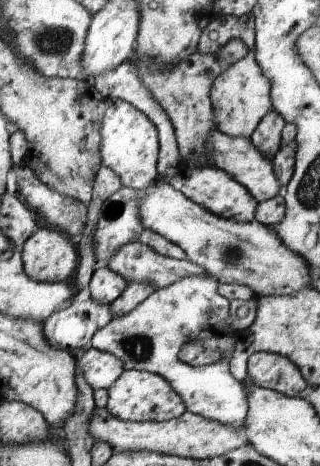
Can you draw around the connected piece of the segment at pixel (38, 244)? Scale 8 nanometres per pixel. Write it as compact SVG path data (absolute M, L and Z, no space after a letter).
M56 228L37 229L22 245L24 272L39 282L71 280L78 266L75 244Z

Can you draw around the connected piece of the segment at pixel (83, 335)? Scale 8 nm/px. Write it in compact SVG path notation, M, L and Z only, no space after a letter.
M94 300L73 301L70 306L52 312L43 322L42 334L50 346L73 352L84 349L92 336L112 319L109 305L97 304Z

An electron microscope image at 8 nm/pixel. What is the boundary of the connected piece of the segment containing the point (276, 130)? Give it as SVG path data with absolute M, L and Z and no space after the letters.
M272 109L262 118L260 124L256 126L256 130L252 132L250 137L252 144L270 160L274 159L281 148L282 132L285 124L284 118Z

